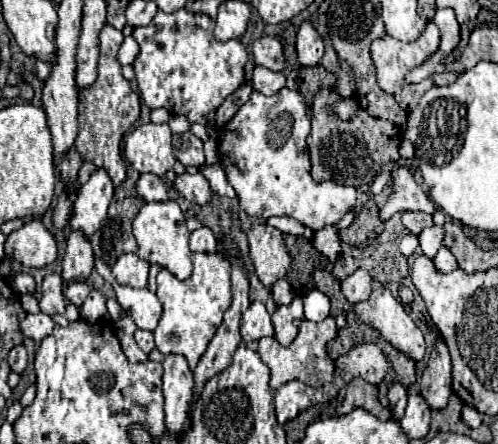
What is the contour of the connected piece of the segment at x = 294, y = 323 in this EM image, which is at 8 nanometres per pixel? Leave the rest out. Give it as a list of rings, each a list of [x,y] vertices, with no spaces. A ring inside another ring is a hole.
[[[294,297],[294,301],[290,305],[276,307],[276,311],[272,315],[276,339],[282,345],[290,345],[296,339],[298,327],[300,327],[302,321],[304,321],[304,309],[302,309],[302,299],[300,297]]]

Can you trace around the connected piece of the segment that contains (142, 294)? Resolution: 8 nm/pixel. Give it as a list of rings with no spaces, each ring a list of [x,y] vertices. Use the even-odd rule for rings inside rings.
[[[112,281],[112,287],[114,287],[118,303],[122,305],[124,311],[130,313],[136,327],[154,331],[162,315],[162,303],[158,301],[158,297],[150,293],[148,289],[124,287],[124,285],[118,285],[116,281]]]

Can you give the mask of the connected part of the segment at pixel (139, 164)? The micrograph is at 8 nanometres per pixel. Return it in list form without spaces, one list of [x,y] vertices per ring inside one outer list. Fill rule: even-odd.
[[[146,123],[136,127],[124,141],[124,155],[136,171],[162,177],[176,163],[170,127],[166,123]]]

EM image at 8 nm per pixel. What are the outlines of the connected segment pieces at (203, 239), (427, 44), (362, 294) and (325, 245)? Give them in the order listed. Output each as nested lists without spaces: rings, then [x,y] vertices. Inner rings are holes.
[[[200,227],[190,233],[190,251],[194,253],[214,253],[216,237],[208,227]]]
[[[432,21],[426,23],[426,27],[424,27],[424,31],[420,33],[420,37],[418,37],[416,41],[412,41],[412,43],[396,41],[396,39],[390,37],[390,35],[384,35],[384,37],[372,41],[372,59],[374,59],[376,71],[378,71],[378,75],[376,75],[376,77],[378,77],[378,85],[380,85],[386,93],[394,95],[394,99],[402,105],[402,109],[410,111],[410,107],[408,107],[408,105],[412,105],[410,99],[421,99],[426,91],[431,88],[430,82],[428,83],[424,80],[423,83],[417,84],[417,92],[412,92],[414,89],[416,90],[416,85],[406,83],[406,81],[404,81],[404,75],[406,75],[408,69],[424,63],[424,61],[438,49],[438,43],[440,43],[438,27],[436,27],[436,23],[432,23]]]
[[[360,269],[360,273],[354,273],[342,281],[342,293],[350,303],[366,301],[372,293],[372,277]]]
[[[330,225],[314,233],[314,247],[326,255],[330,261],[338,261],[342,257],[342,247],[338,239],[338,231]]]

